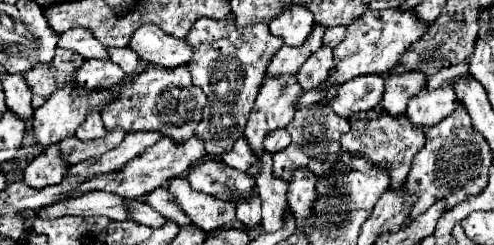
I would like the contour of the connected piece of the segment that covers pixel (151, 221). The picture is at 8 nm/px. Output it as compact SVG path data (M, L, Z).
M128 199L128 207L132 207L130 219L132 219L132 221L138 221L138 223L142 223L142 225L146 225L146 227L156 229L156 227L164 227L164 225L168 223L168 219L164 219L158 211L154 211L152 207L148 207L148 205L142 203L142 201Z

